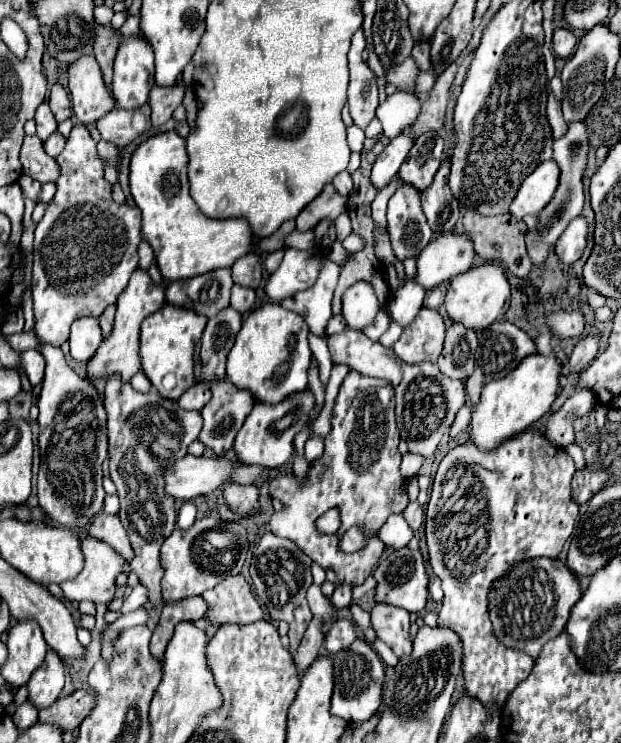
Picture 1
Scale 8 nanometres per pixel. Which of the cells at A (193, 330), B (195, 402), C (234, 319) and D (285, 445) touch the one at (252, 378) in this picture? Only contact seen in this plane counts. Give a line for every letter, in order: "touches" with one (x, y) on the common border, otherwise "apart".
A: apart
B: apart
C: touches (230, 349)
D: touches (281, 400)

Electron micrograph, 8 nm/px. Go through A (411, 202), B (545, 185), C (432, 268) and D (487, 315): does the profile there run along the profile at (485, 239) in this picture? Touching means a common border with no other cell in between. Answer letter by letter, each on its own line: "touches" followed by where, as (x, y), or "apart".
A: apart
B: touches (514, 216)
C: touches (472, 242)
D: touches (499, 264)

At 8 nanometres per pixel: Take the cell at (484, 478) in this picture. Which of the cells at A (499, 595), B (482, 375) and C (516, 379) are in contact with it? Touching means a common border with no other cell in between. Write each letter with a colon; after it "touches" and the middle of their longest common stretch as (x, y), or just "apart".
A: touches (487, 608)
B: apart
C: touches (499, 444)

